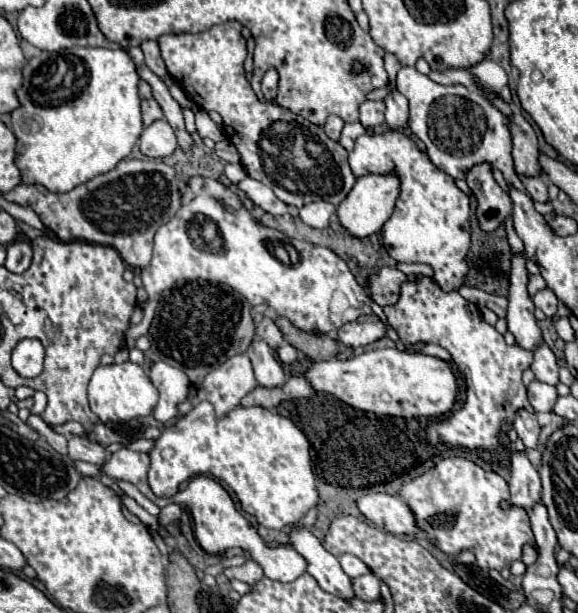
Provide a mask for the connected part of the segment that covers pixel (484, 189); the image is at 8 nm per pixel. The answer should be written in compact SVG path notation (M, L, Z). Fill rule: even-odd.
M487 164L473 166L467 172L465 182L477 200L475 218L483 232L493 232L499 226L503 226L507 218L511 218L511 210L513 210L511 198L493 180L491 166L487 166Z

